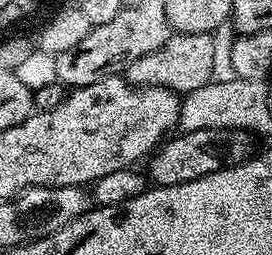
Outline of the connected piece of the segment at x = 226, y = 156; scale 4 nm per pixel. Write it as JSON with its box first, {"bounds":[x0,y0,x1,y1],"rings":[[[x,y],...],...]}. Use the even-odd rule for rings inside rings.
{"bounds":[148,129,256,186],"rings":[[[239,129],[179,132],[177,136],[163,140],[149,158],[150,173],[148,172],[148,177],[155,186],[188,183],[192,179],[200,179],[204,175],[212,175],[216,171],[224,171],[228,167],[236,167],[240,163],[250,160],[256,153],[256,148],[254,149],[255,134],[245,133]]]}

